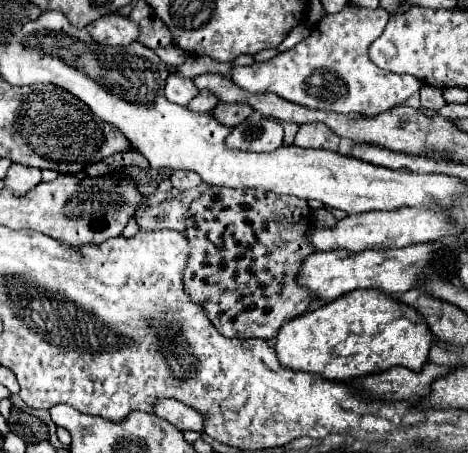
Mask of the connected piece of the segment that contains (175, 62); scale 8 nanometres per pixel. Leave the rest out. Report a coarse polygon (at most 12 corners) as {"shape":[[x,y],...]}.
{"shape":[[173,45],[157,49],[161,61],[179,67],[189,59],[189,53]]}

